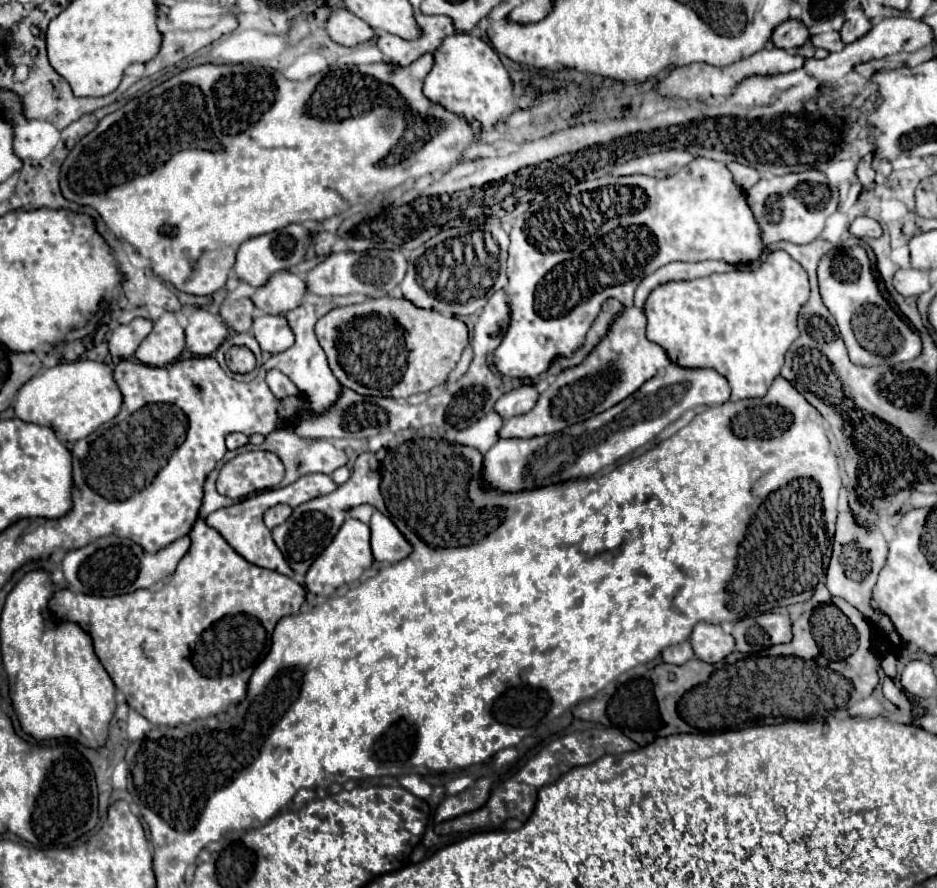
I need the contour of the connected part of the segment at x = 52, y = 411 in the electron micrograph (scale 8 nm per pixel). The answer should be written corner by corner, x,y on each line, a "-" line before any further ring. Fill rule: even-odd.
75,360
47,368
23,384
15,400
15,416
33,424
51,426
63,444
73,444
113,420
119,414
121,402
121,390
113,378
113,370
105,362

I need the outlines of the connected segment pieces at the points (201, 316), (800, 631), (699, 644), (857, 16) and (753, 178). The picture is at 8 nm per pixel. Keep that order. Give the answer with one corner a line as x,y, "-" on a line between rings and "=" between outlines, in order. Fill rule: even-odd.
197,308
185,328
187,350
193,356
211,356
221,342
227,338
227,328
219,314
211,314
203,308
=
797,620
793,624
793,640
789,644
771,646
767,654
769,656
797,656
803,660
813,660
819,656
819,648
811,636
809,624
803,620
=
699,622
693,628
689,642
693,646
695,656
711,664
721,662
735,650
735,638
729,632
725,632
721,626
707,622
=
855,8
855,10
849,10
845,14
845,24
841,28
841,40
845,44
849,42
855,42
857,38
865,36
867,32
871,30
871,20
865,16
865,12
861,8
=
735,162
727,164
727,168
731,170
733,180
741,190
749,190
759,180
759,172
755,172
755,168
749,168
749,166
743,166
743,164
735,164

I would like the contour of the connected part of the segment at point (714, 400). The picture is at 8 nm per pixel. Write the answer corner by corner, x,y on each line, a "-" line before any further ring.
669,364
665,376
655,376
647,380
637,392
633,392
627,400
615,404
613,408
585,420
573,426
567,426
561,434
547,434
547,436
535,436
535,438
507,438
499,440
485,456
483,456
483,476
487,476
487,484
495,484
495,488
503,488
503,492
515,492
515,490
531,490
571,478
583,478
583,476
595,476
599,474
599,460
601,470
617,462
619,458
635,452
643,444
655,440
671,422
675,422
681,414
687,410
699,408
699,406
717,406
729,400
729,382
725,376
721,376
713,368
683,368
677,364

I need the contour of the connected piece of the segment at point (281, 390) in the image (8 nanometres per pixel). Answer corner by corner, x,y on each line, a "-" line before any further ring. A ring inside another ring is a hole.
269,370
267,372
267,384
275,392
275,396
279,396
279,398
291,396
291,394
299,394
295,384
285,374
281,374
279,370

